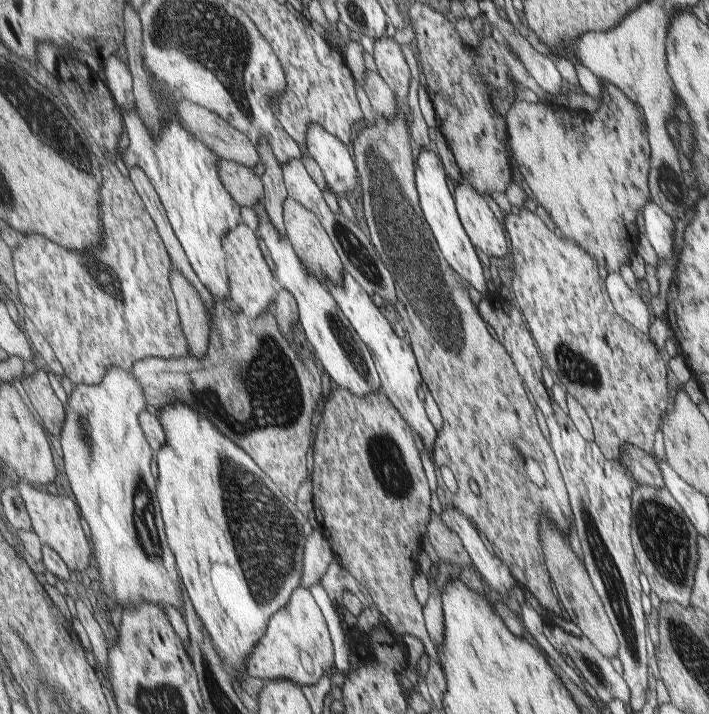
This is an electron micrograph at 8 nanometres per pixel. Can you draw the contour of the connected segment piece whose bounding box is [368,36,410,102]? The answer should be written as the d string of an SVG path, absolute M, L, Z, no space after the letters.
M384 36L382 39L370 41L368 49L374 58L377 74L397 99L405 102L410 76L399 46L393 38Z

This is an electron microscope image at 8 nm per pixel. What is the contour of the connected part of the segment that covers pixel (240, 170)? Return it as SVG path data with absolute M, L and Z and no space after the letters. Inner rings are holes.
M225 159L219 160L218 167L223 184L226 184L227 190L241 208L254 208L262 200L262 182L260 176L253 174L253 168Z

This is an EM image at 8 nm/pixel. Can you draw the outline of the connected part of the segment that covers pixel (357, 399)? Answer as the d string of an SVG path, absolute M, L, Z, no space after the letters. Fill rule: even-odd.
M332 388L331 394L325 400L321 420L315 432L315 448L313 448L313 474L311 474L313 514L317 514L317 522L320 525L320 533L327 539L333 555L338 564L345 572L365 588L373 606L377 609L379 616L383 616L389 623L390 630L399 637L414 636L423 644L426 656L438 662L437 651L425 630L423 620L423 604L419 604L419 596L415 596L415 576L419 576L419 556L423 556L423 550L428 544L427 527L435 512L431 511L431 500L435 500L435 492L429 490L429 482L423 474L422 449L419 436L415 436L415 428L410 428L402 414L391 404L386 393L382 391L367 392L363 396L357 396L344 388Z

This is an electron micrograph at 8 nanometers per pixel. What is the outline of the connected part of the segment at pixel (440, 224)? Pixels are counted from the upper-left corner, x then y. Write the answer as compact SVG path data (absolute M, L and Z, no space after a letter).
M424 147L417 154L417 166L415 167L415 184L418 186L419 204L422 205L423 216L430 225L431 232L434 233L435 240L438 241L439 252L445 259L445 262L450 265L452 269L460 277L463 278L465 285L472 286L481 295L486 294L485 278L479 266L479 260L475 256L473 246L469 244L469 239L461 228L453 208L453 200L451 200L451 192L447 188L445 182L445 172L441 168L441 162L437 158L437 154L430 148Z

